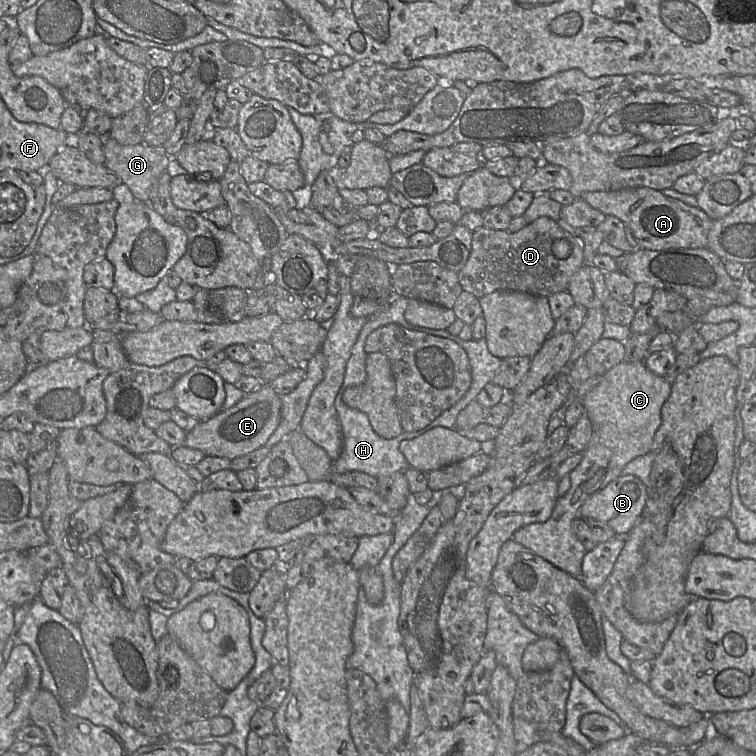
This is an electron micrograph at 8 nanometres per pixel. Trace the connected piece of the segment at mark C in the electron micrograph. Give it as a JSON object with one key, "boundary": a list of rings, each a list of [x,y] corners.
{"boundary":[[[622,361],[602,375],[601,381],[582,399],[582,405],[590,419],[593,432],[587,448],[583,451],[580,464],[570,472],[570,488],[565,495],[558,497],[550,518],[543,523],[532,523],[518,529],[513,539],[529,548],[557,568],[568,574],[582,578],[582,562],[586,550],[572,529],[573,520],[579,515],[579,509],[594,493],[621,475],[624,466],[631,460],[652,450],[656,431],[661,425],[661,410],[671,393],[671,384],[661,376],[651,372],[644,361]]]}

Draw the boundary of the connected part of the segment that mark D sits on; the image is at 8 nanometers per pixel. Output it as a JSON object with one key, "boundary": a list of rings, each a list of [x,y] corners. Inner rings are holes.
{"boundary":[[[542,216],[515,233],[484,226],[473,231],[471,252],[465,266],[458,272],[458,278],[462,289],[477,298],[497,290],[548,297],[567,291],[573,275],[583,264],[583,240],[565,231],[558,222]],[[557,239],[566,239],[572,245],[572,252],[565,259],[556,258],[552,252],[552,244]]]}

